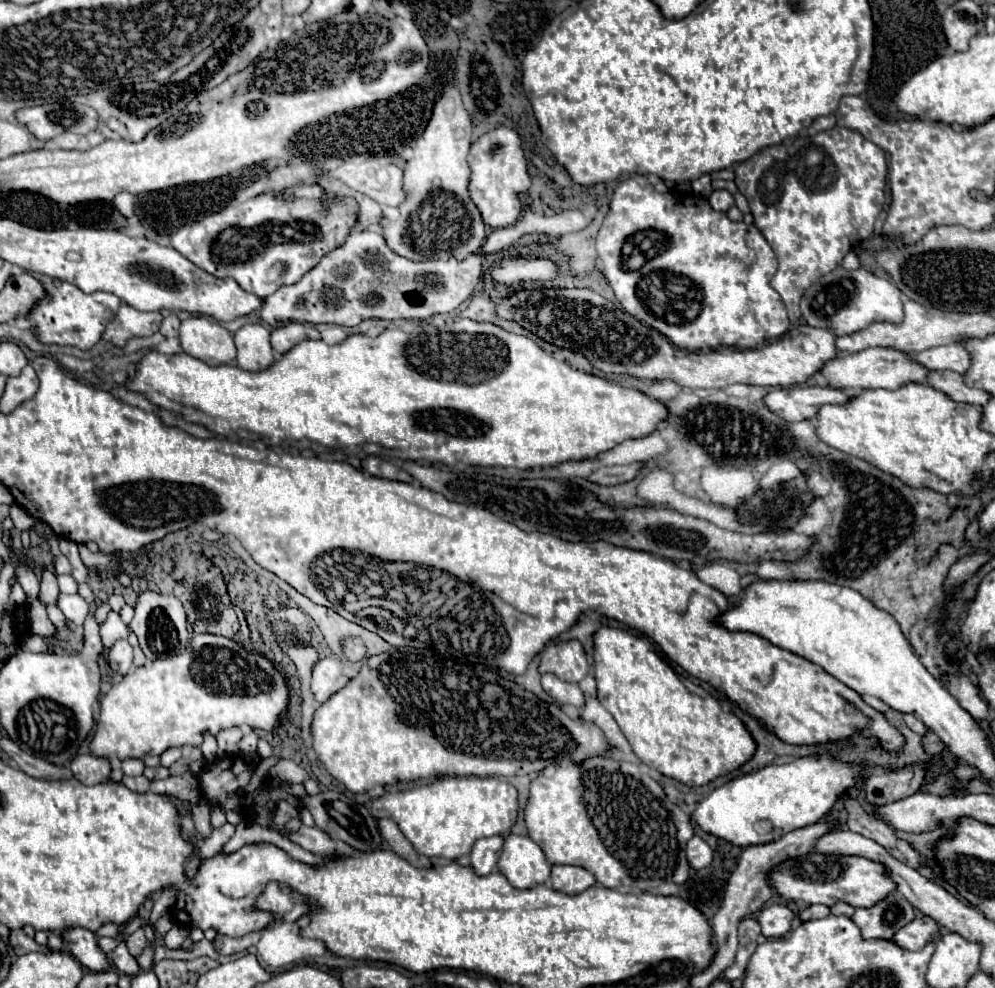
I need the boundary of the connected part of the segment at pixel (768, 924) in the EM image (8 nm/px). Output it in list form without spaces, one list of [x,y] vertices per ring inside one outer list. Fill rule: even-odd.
[[[773,904],[773,906],[765,906],[759,912],[759,924],[761,924],[761,932],[767,938],[773,936],[781,936],[787,934],[791,930],[791,920],[795,918],[793,910],[789,910],[785,904]]]

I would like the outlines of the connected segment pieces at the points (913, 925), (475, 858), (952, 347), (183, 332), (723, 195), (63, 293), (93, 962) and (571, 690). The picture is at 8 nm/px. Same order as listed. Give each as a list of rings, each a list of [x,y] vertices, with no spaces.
[[[915,918],[907,926],[903,926],[895,936],[893,942],[905,950],[921,950],[937,932],[937,922],[933,918]]]
[[[503,836],[481,838],[475,842],[471,850],[471,866],[479,876],[487,876],[497,868],[497,860],[499,860],[503,842],[505,842]]]
[[[947,344],[929,348],[917,354],[911,354],[919,364],[931,368],[931,370],[955,370],[955,372],[967,372],[971,366],[971,354],[963,344]]]
[[[189,316],[179,328],[181,348],[193,358],[203,358],[209,366],[233,364],[237,358],[233,334],[205,316]]]
[[[715,190],[715,192],[709,196],[709,204],[711,204],[715,210],[727,212],[735,202],[733,202],[733,196],[731,196],[727,190]]]
[[[61,282],[57,288],[45,290],[45,296],[33,304],[27,314],[27,320],[35,322],[31,328],[41,344],[59,344],[59,346],[75,346],[79,350],[91,350],[105,328],[105,324],[117,314],[121,300],[117,300],[111,292],[93,292],[85,294],[77,286]]]
[[[69,928],[65,930],[65,938],[69,940],[69,952],[91,972],[109,970],[109,958],[99,948],[97,936],[85,928]]]
[[[543,674],[541,676],[541,684],[543,684],[543,690],[555,702],[559,702],[561,706],[577,706],[577,708],[581,708],[585,704],[583,692],[573,682],[565,682],[565,680],[557,678],[555,674]]]

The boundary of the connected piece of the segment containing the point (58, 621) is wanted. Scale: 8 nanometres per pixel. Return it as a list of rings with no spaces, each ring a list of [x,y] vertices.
[[[44,605],[47,614],[49,614],[49,620],[57,626],[57,628],[65,628],[65,616],[63,612],[57,608],[56,605]]]

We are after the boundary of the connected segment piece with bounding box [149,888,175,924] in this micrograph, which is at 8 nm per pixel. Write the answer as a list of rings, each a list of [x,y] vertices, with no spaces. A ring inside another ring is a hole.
[[[167,888],[167,890],[161,890],[159,894],[157,894],[157,898],[155,898],[155,904],[153,904],[153,908],[151,908],[151,914],[149,914],[149,924],[155,924],[175,902],[175,894],[173,894],[173,890],[171,888]]]

